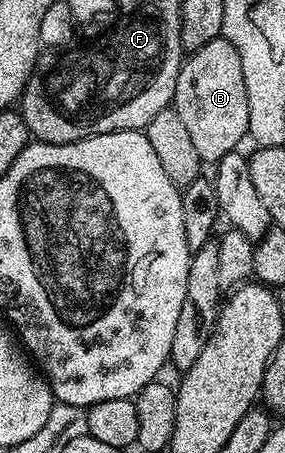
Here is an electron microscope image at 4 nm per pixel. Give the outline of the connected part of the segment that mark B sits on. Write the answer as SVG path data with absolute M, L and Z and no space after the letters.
M221 37L214 41L209 41L206 45L202 45L202 49L191 52L180 65L180 72L178 73L178 81L176 82L172 101L178 117L182 117L182 122L186 124L186 130L190 132L190 142L194 144L194 149L198 149L198 157L201 161L205 164L215 165L220 162L222 157L226 157L226 153L237 150L241 146L239 143L245 142L248 133L248 122L250 121L250 105L246 97L246 81L242 77L242 61L238 61L238 49L234 49L234 45L230 45L228 39Z

